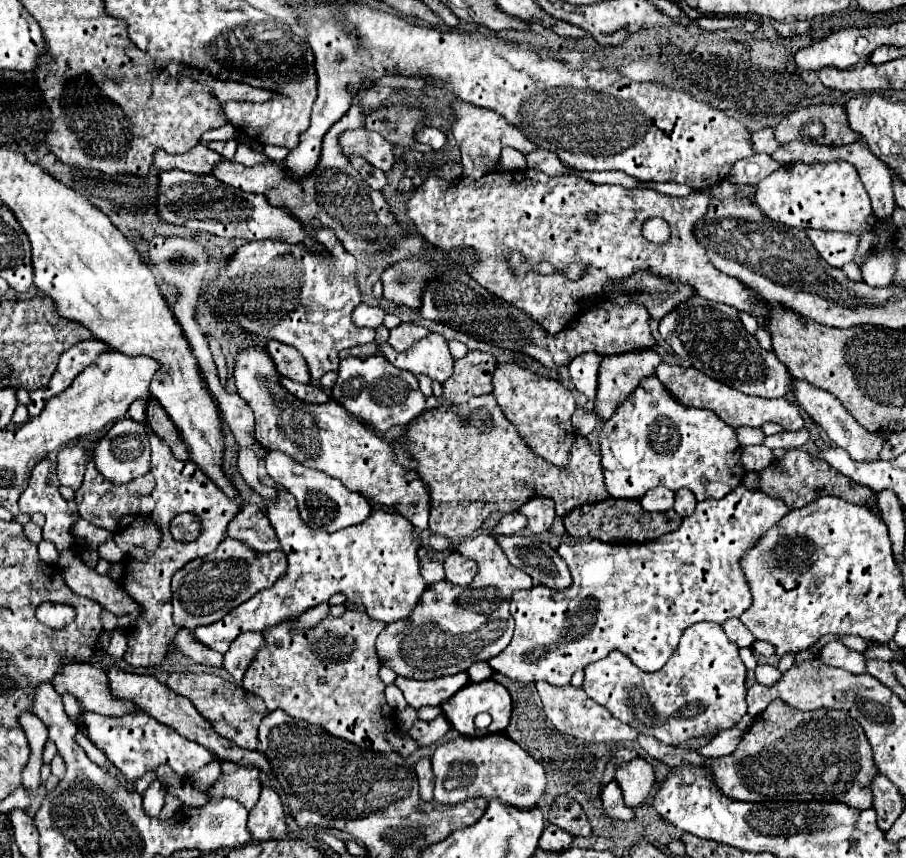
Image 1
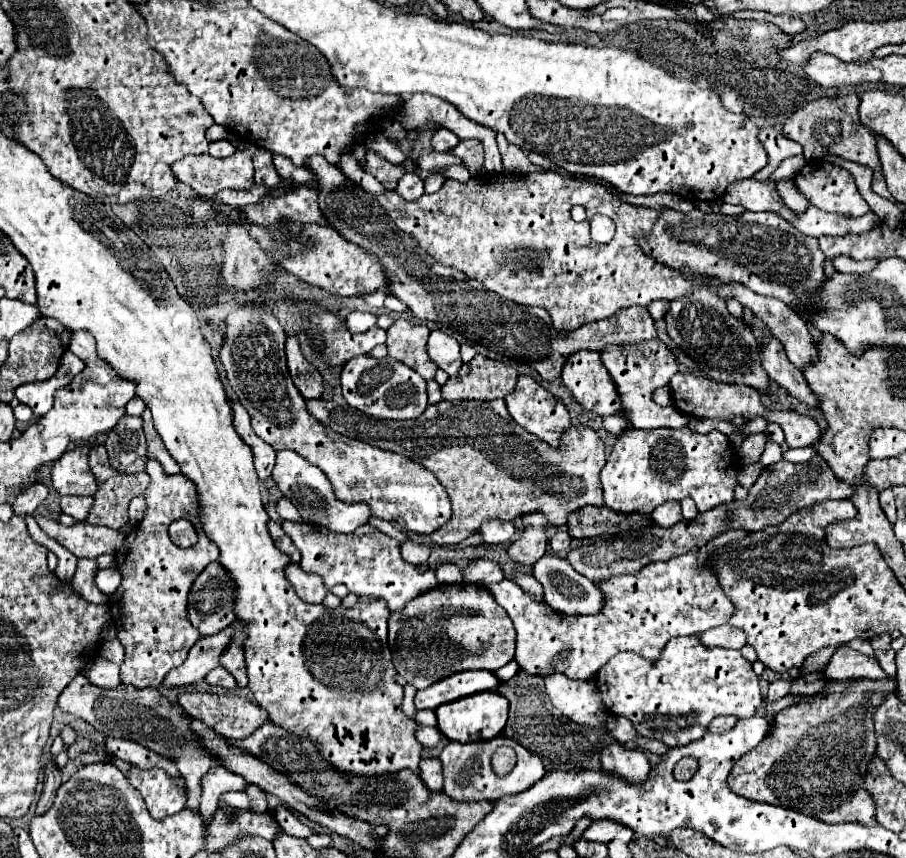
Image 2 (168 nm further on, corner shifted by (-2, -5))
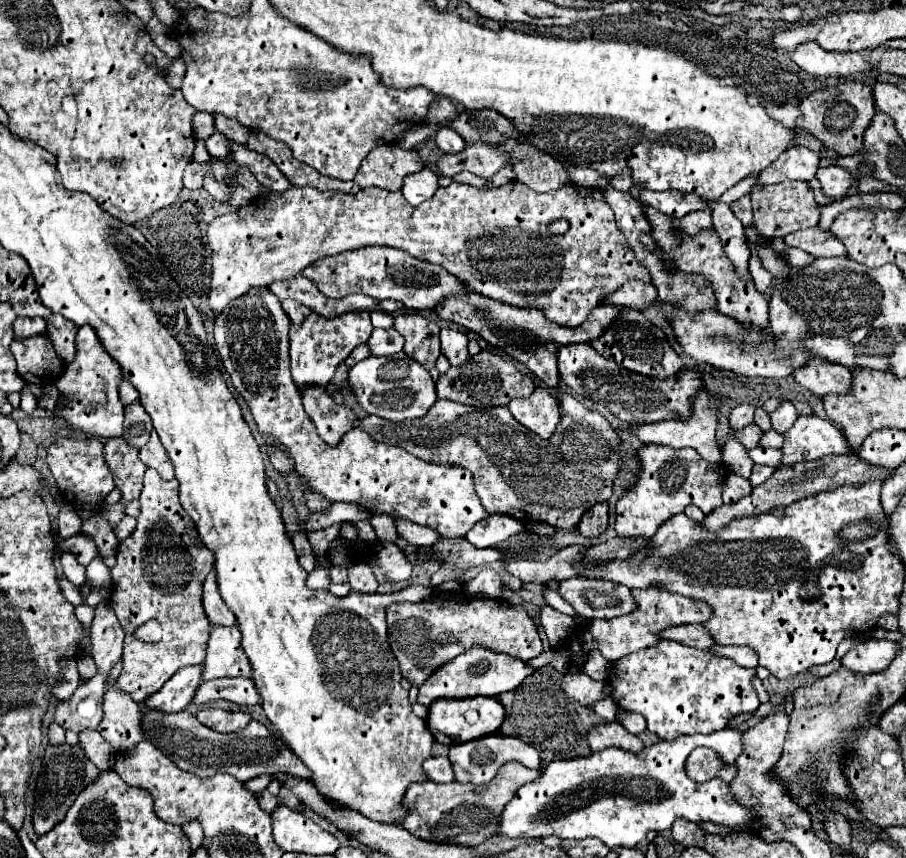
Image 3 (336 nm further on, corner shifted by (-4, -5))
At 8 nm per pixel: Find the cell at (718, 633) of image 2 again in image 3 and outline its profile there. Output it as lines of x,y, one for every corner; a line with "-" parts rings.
677,625
677,627
669,627
669,629
663,629
661,633
661,639
675,639
683,645
689,645
689,647
699,647
699,649
709,649
711,645
715,645
713,637
701,629
701,625

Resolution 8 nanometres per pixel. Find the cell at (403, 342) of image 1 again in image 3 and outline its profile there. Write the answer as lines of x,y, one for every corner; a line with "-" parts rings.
403,313
395,317
395,329
405,337
405,353
427,369
431,369
441,355
439,325
419,313

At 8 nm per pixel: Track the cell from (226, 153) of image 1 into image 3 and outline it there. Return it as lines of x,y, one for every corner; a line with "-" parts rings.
215,131
215,133
205,141
209,155
215,157
215,159
225,159
225,141
227,141
227,139
225,139
219,131

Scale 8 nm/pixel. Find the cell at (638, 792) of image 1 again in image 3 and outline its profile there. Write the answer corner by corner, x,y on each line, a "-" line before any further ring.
617,721
591,727
591,731
587,733
587,741
589,741
591,751
603,751
605,747
611,747
611,745
627,749
627,751
641,751
643,749
641,739
637,735
629,733

